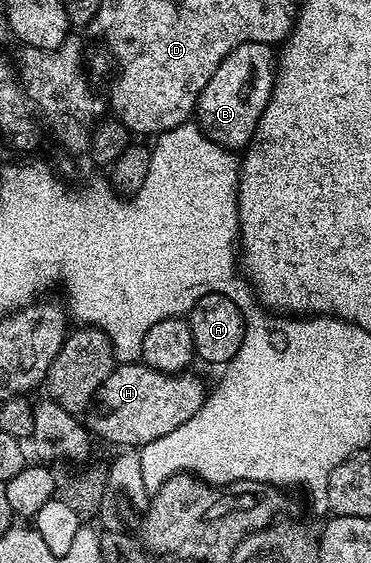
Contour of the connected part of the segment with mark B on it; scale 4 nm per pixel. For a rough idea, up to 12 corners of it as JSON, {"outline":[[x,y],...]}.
{"outline":[[245,42],[200,92],[196,125],[245,151],[274,91],[276,50]]}

